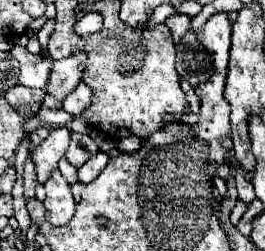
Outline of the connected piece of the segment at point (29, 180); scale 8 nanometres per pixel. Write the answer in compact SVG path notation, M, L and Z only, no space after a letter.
M28 159L24 167L24 199L34 199L34 187L36 187L36 173L34 173L34 163Z

